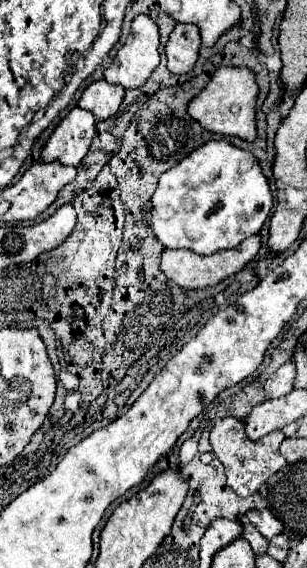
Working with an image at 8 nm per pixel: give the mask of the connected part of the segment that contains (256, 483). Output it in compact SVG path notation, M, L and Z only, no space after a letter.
M225 417L217 421L211 429L211 447L215 457L223 463L225 475L227 475L227 485L241 497L249 497L259 491L259 487L281 467L287 465L285 457L279 453L279 445L283 443L285 435L281 431L273 431L265 435L259 441L251 441L245 435L245 425L241 419L235 417Z

